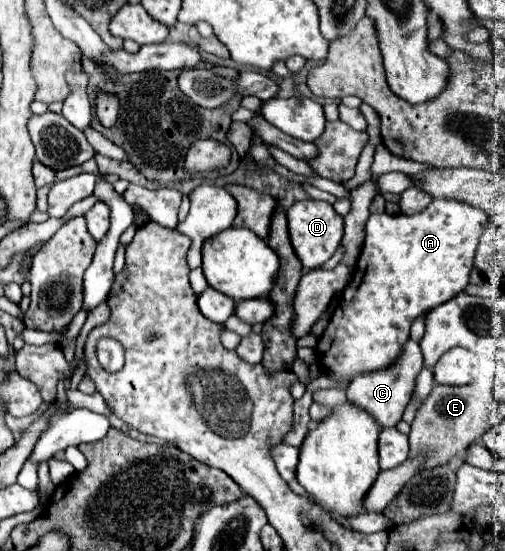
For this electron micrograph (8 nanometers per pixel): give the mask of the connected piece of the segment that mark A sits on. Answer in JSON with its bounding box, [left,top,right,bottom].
[317,200,489,380]

